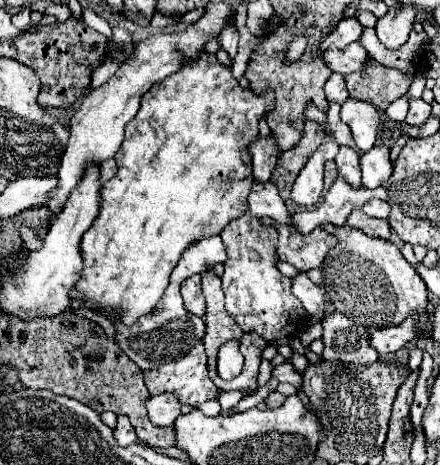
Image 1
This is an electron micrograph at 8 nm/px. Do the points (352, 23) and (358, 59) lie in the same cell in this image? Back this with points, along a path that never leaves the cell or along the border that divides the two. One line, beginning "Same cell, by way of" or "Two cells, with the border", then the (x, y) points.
Two cells, with the border (322, 52), (328, 50), (328, 48), (333, 47), (341, 49), (346, 48), (346, 46), (349, 46), (354, 42), (360, 41)

